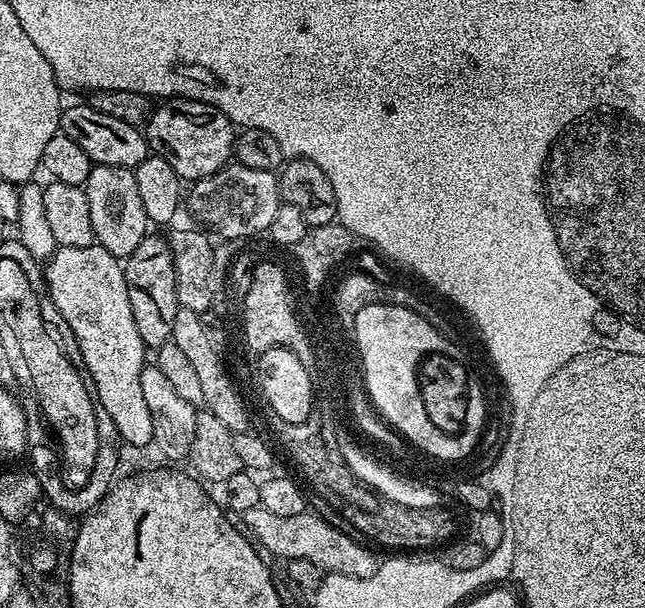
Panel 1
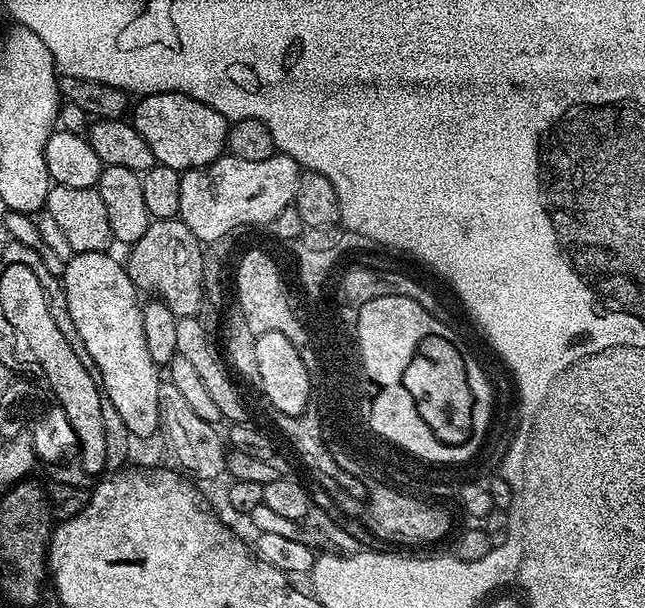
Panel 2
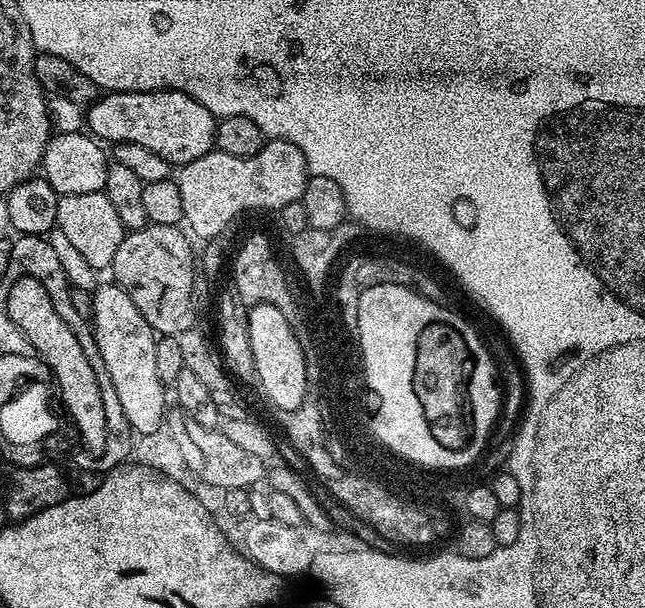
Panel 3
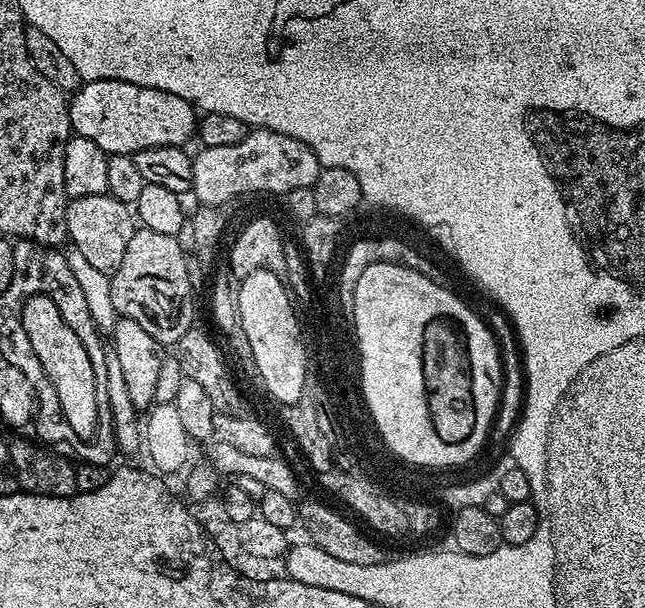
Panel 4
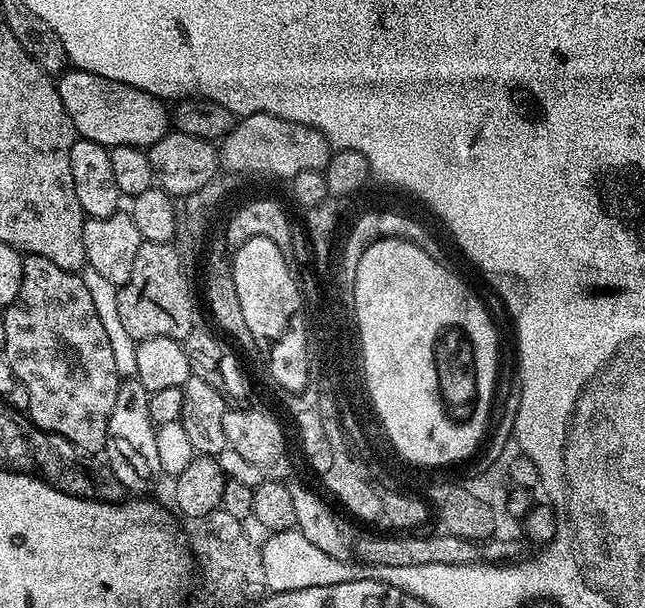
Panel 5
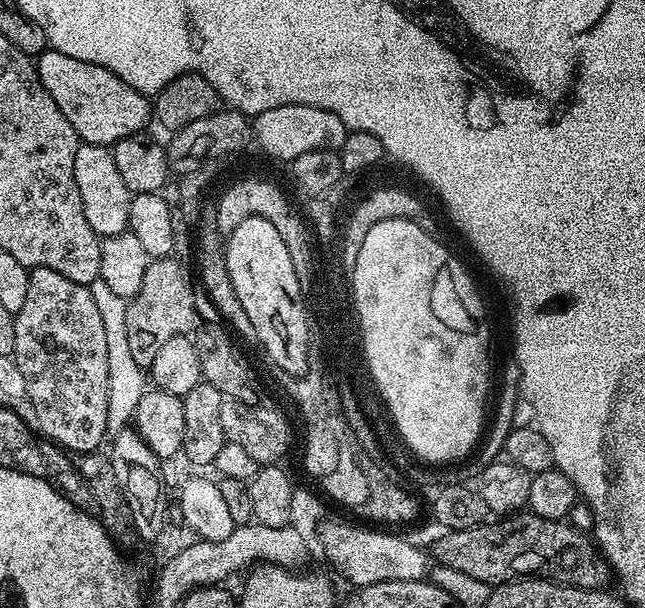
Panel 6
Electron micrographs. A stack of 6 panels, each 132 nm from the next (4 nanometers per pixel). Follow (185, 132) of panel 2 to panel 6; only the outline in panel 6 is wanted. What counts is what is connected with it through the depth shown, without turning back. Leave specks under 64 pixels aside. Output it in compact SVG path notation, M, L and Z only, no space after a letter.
M45 50L35 61L42 86L58 102L58 110L66 114L66 122L74 126L85 144L111 146L128 136L143 133L150 124L150 100L138 90L134 90L122 78L102 66L70 58L55 50Z

